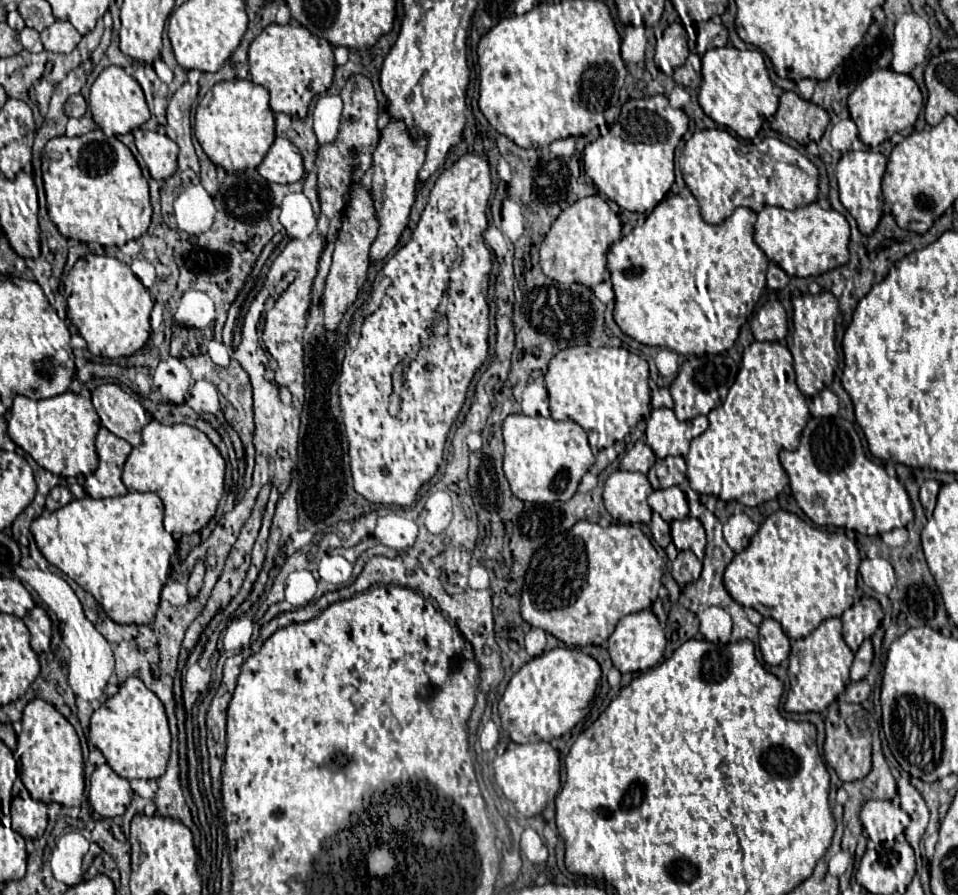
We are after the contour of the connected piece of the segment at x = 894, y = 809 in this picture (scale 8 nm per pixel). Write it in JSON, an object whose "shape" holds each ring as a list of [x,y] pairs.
{"shape":[[[898,795],[892,800],[869,800],[861,809],[861,823],[875,843],[903,838],[909,821],[909,815],[901,809]]]}

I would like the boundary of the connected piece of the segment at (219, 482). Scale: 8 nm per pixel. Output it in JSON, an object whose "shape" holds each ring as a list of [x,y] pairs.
{"shape":[[[151,421],[143,427],[141,445],[133,447],[123,467],[123,483],[129,491],[153,491],[165,505],[165,531],[195,533],[215,515],[223,495],[225,461],[205,433],[191,425],[161,425]]]}

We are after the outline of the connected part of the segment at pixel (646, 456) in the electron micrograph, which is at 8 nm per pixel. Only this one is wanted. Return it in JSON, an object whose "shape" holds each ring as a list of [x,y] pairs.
{"shape":[[[637,441],[633,445],[633,449],[629,449],[625,453],[625,457],[621,459],[621,467],[627,471],[639,471],[639,473],[649,473],[651,465],[655,463],[655,455],[651,451],[651,447],[645,441]]]}

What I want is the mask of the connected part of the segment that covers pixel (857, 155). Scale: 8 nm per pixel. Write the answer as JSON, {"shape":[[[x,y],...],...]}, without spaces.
{"shape":[[[849,151],[841,157],[837,165],[841,203],[851,213],[851,217],[857,221],[857,227],[863,235],[871,235],[877,229],[881,213],[883,213],[881,177],[885,173],[885,165],[887,165],[887,159],[875,151]]]}

